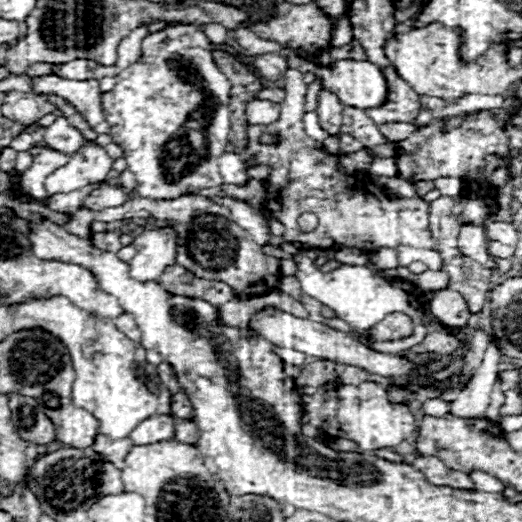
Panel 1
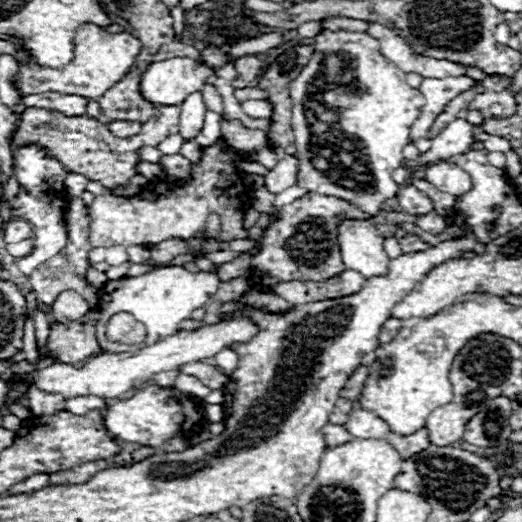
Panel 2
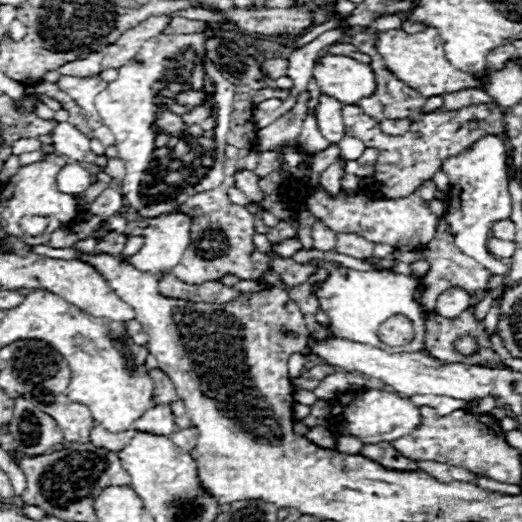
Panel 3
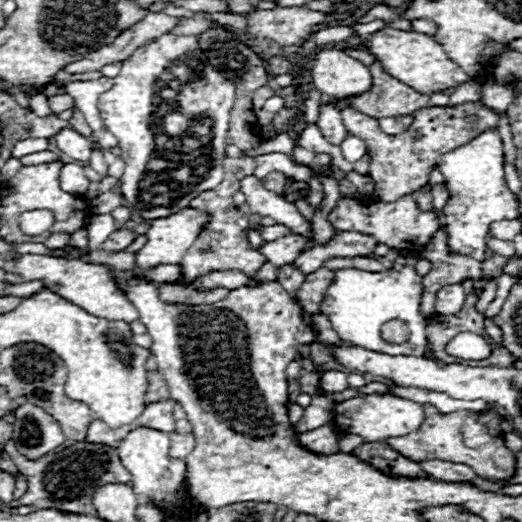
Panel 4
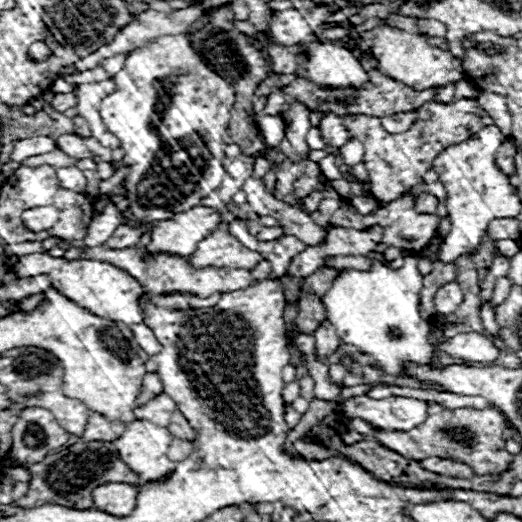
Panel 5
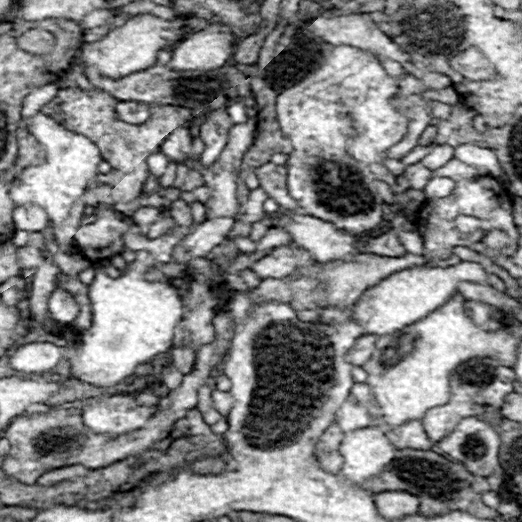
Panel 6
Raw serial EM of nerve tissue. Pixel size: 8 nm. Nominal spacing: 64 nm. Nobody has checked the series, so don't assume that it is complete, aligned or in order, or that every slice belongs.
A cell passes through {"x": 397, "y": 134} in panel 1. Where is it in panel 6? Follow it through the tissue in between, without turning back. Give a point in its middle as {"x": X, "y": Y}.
{"x": 132, "y": 113}

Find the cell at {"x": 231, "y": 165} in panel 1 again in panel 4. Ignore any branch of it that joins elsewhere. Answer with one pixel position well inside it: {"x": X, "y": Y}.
{"x": 261, "y": 201}

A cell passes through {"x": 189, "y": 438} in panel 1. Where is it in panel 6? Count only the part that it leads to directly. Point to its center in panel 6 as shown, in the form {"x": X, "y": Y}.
{"x": 332, "y": 463}

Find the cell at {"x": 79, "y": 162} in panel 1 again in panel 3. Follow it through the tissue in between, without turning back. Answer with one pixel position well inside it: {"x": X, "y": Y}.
{"x": 74, "y": 179}

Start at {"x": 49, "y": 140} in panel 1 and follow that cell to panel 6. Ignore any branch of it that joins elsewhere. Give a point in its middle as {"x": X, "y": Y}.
{"x": 440, "y": 155}

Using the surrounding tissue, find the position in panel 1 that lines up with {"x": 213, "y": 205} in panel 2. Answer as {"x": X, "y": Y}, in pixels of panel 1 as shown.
{"x": 308, "y": 205}

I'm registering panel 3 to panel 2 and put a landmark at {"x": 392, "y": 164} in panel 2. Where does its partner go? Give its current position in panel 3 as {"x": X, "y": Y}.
{"x": 129, "y": 164}

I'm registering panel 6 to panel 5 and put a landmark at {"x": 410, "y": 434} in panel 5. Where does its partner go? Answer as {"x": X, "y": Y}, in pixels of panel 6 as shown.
{"x": 100, "y": 443}

